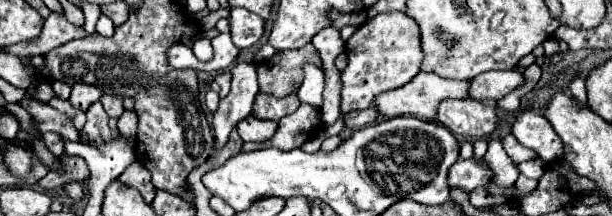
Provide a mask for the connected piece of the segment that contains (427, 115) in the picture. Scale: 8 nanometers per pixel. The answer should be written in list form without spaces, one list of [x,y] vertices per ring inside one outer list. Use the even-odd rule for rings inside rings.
[[[419,72],[403,88],[379,94],[375,98],[375,106],[377,106],[379,114],[385,116],[385,118],[393,118],[393,116],[417,116],[417,118],[423,118],[423,120],[435,120],[439,102],[449,100],[449,98],[459,98],[461,100],[461,98],[467,98],[467,96],[469,96],[469,82],[465,82],[465,80],[445,80],[445,78],[439,78],[437,74]]]

